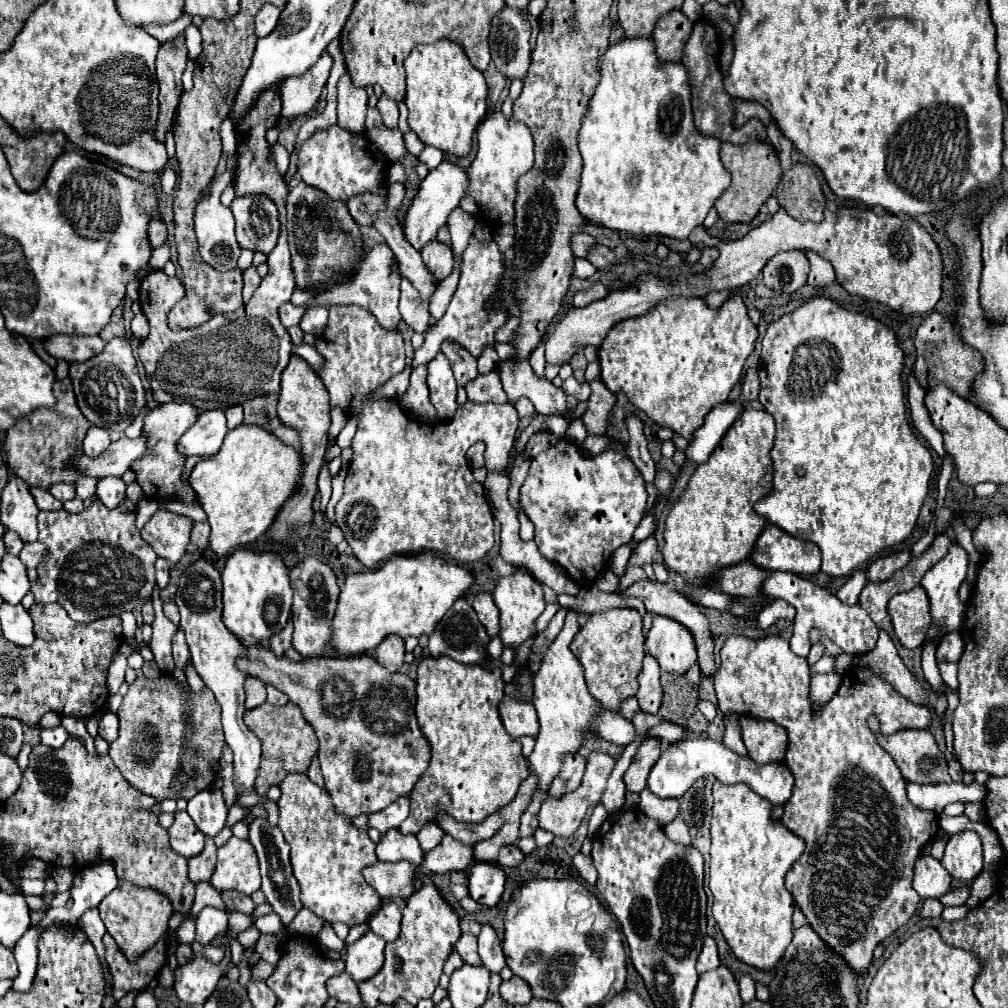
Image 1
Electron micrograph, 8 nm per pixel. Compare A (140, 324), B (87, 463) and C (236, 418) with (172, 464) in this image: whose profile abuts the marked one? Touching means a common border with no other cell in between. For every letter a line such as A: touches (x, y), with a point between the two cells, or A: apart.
A: apart
B: touches (146, 450)
C: apart

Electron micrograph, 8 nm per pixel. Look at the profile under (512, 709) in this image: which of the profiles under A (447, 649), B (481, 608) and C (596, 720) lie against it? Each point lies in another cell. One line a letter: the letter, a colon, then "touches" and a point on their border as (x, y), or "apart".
A: apart
B: apart
C: touches (538, 717)

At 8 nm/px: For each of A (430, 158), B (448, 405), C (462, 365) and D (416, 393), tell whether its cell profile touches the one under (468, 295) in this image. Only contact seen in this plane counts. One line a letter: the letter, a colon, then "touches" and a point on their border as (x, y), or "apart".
A: apart
B: touches (433, 357)
C: touches (458, 343)
D: touches (418, 365)

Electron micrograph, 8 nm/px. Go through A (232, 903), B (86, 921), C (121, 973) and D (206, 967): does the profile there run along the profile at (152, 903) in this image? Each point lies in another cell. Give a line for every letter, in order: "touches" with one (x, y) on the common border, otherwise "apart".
A: apart
B: touches (101, 919)
C: touches (124, 953)
D: apart

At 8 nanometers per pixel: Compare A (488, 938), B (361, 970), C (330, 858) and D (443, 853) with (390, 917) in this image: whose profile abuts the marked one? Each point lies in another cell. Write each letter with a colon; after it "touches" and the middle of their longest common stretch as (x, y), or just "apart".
A: apart
B: touches (378, 935)
C: touches (376, 912)
D: apart

